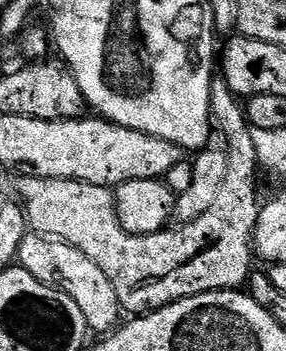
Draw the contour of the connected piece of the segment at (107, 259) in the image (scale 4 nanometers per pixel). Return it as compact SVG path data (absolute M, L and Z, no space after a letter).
M214 78L209 98L209 113L214 124L221 126L221 135L225 138L224 146L229 152L227 177L223 177L223 185L219 188L219 197L207 213L195 217L190 223L181 223L177 227L150 235L132 235L119 225L119 217L115 209L113 191L108 187L87 185L83 181L70 179L26 179L22 178L16 194L25 208L25 221L30 232L58 239L84 253L103 269L104 275L115 285L115 293L119 297L122 308L134 316L148 315L160 307L171 305L180 299L192 295L202 295L208 291L235 291L244 288L251 278L249 262L254 262L253 230L257 217L261 213L262 204L257 203L257 171L259 164L255 144L251 141L251 127L245 117L245 108L235 98L224 79Z

